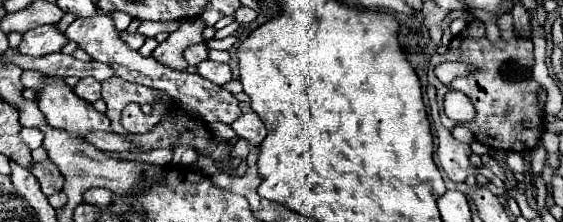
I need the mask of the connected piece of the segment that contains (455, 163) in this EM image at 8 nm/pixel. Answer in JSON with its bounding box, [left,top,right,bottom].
[427,85,493,181]

